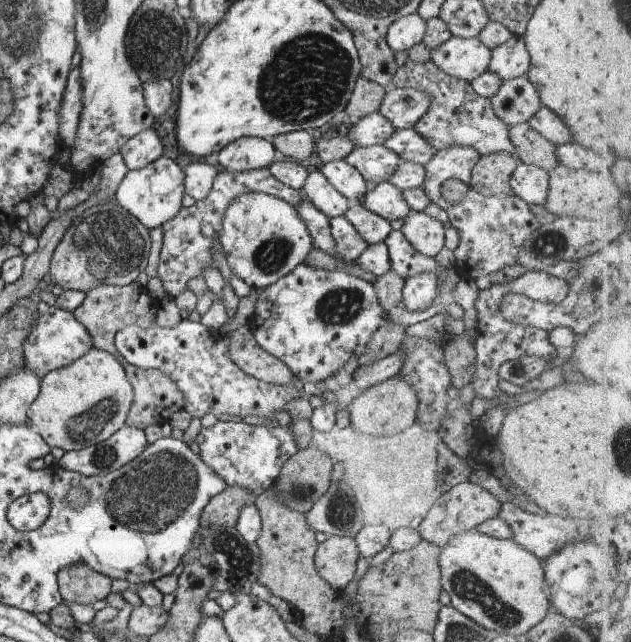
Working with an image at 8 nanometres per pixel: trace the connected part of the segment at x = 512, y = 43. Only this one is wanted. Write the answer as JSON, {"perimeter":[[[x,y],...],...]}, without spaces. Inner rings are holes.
{"perimeter":[[[513,35],[510,37],[508,42],[501,44],[499,47],[493,48],[491,50],[491,61],[489,64],[489,71],[498,75],[502,81],[507,81],[508,79],[515,79],[526,75],[528,69],[531,68],[531,58],[526,48],[523,37],[517,37]]]}

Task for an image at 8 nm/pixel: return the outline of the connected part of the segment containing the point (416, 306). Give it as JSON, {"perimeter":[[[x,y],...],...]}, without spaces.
{"perimeter":[[[434,273],[417,274],[405,280],[402,290],[401,307],[410,312],[424,310],[438,294],[437,276]]]}

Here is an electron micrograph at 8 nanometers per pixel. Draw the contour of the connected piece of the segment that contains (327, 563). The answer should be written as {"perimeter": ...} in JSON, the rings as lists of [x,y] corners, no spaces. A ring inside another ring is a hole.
{"perimeter":[[[331,535],[315,552],[318,574],[333,586],[346,587],[359,574],[358,555],[355,539]]]}

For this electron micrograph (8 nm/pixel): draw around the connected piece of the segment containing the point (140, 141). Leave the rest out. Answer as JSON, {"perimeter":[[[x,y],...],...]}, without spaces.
{"perimeter":[[[153,129],[140,132],[122,146],[120,154],[127,170],[139,170],[164,155],[164,146]]]}

